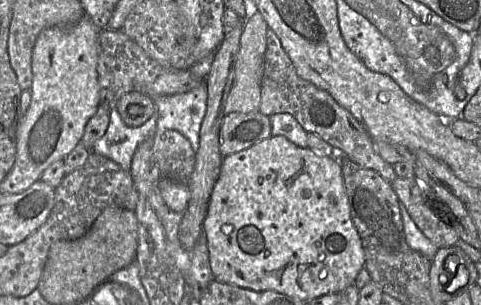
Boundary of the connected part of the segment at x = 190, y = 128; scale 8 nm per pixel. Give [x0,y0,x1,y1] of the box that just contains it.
[151,81,207,152]

